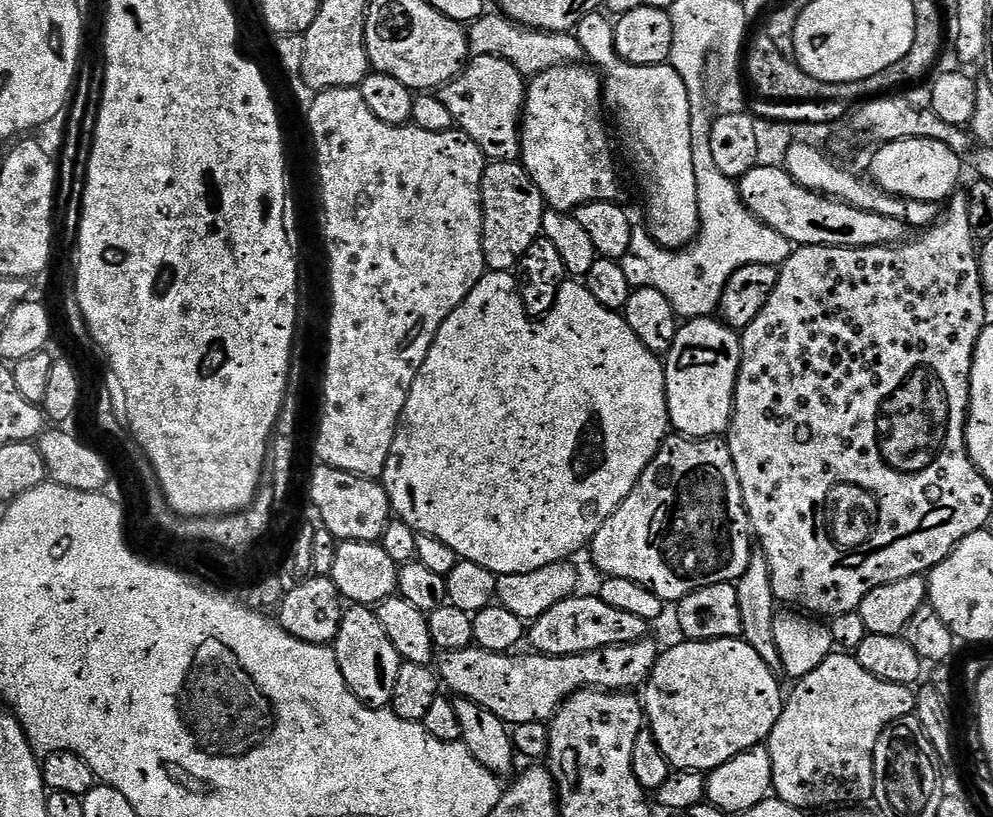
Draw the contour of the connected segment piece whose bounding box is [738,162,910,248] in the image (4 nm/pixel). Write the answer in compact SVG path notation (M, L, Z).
M757 163L745 176L739 177L740 200L770 230L778 230L794 246L830 246L831 248L886 248L894 244L905 243L910 229L898 218L886 218L886 214L874 214L870 210L858 210L833 196L824 196L820 192L802 186L789 174L788 169L776 164Z

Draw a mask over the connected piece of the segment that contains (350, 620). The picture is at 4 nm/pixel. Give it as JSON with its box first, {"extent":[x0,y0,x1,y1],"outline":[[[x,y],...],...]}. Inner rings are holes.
{"extent":[334,604,402,709],"outline":[[[362,604],[345,607],[334,647],[338,658],[338,670],[342,670],[346,686],[350,686],[353,694],[366,707],[387,709],[394,698],[394,685],[402,661],[398,650],[394,650],[394,642],[386,638],[386,630],[382,622],[378,622],[375,611]]]}

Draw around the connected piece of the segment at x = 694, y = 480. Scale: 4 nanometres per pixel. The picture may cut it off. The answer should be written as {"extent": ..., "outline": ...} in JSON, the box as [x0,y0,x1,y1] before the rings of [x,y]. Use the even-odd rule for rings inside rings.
{"extent":[590,434,754,602],"outline":[[[679,434],[669,435],[668,439],[664,441],[664,445],[658,450],[658,454],[650,462],[650,466],[646,466],[642,478],[638,478],[634,490],[630,490],[630,494],[622,502],[622,506],[618,506],[618,510],[614,510],[614,514],[610,514],[610,518],[606,518],[606,522],[600,527],[590,545],[590,553],[592,552],[592,560],[596,563],[597,570],[604,572],[600,574],[605,577],[613,576],[614,578],[626,578],[630,582],[638,582],[665,602],[679,602],[694,590],[705,588],[711,584],[731,584],[739,580],[742,574],[746,574],[746,566],[750,562],[753,551],[754,540],[750,535],[748,512],[744,508],[744,499],[742,498],[742,486],[738,482],[738,474],[734,470],[734,458],[730,458],[727,443],[720,438],[693,440],[690,436]]]}

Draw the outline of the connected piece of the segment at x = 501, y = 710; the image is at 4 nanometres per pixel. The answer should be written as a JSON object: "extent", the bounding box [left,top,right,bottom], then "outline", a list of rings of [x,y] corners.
{"extent":[438,638,658,726],"outline":[[[645,638],[633,644],[583,652],[577,656],[516,655],[520,654],[491,652],[475,646],[440,652],[438,675],[441,685],[453,697],[486,706],[490,714],[498,714],[498,718],[502,718],[509,726],[539,720],[548,722],[555,716],[560,705],[581,688],[639,689],[654,670],[658,647],[651,638]]]}

